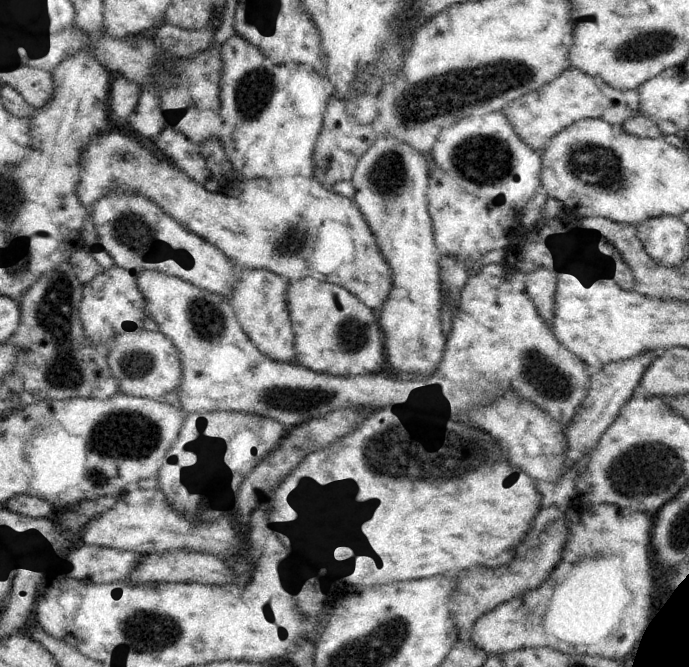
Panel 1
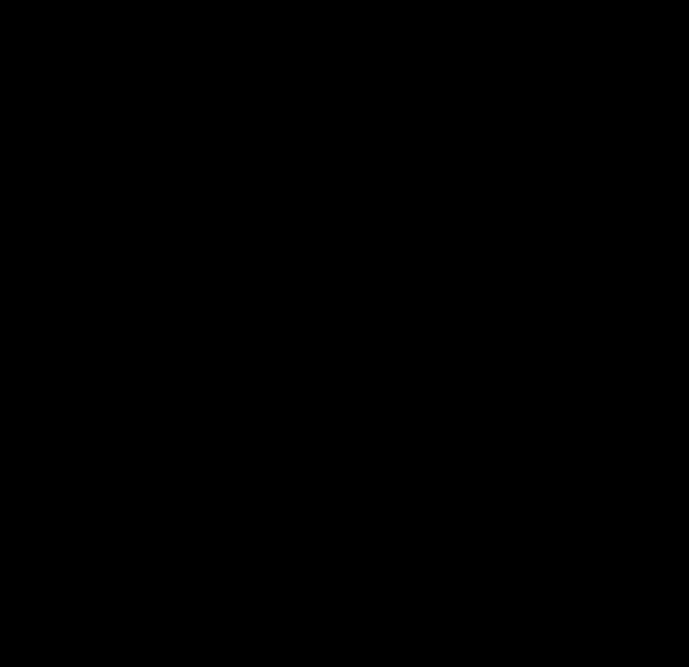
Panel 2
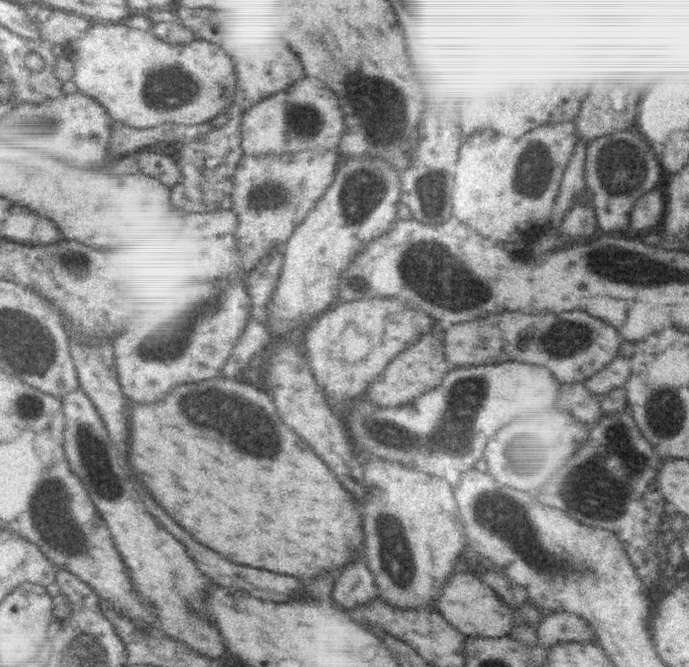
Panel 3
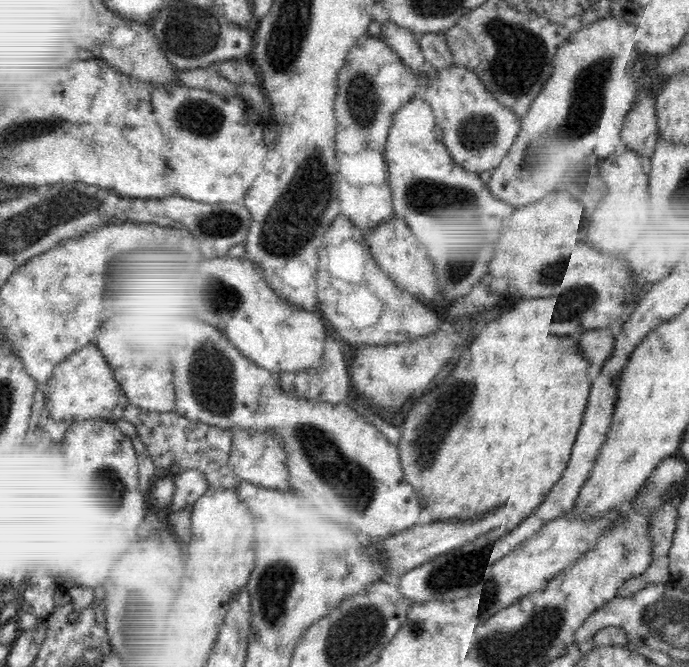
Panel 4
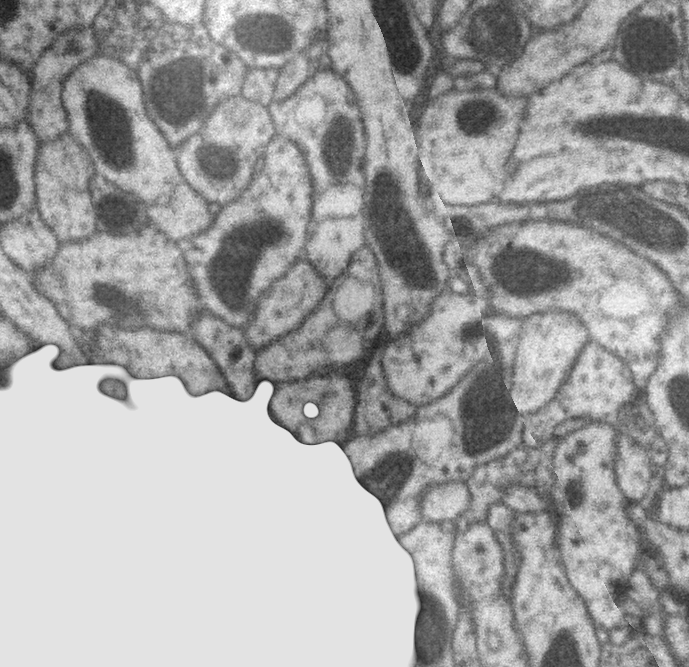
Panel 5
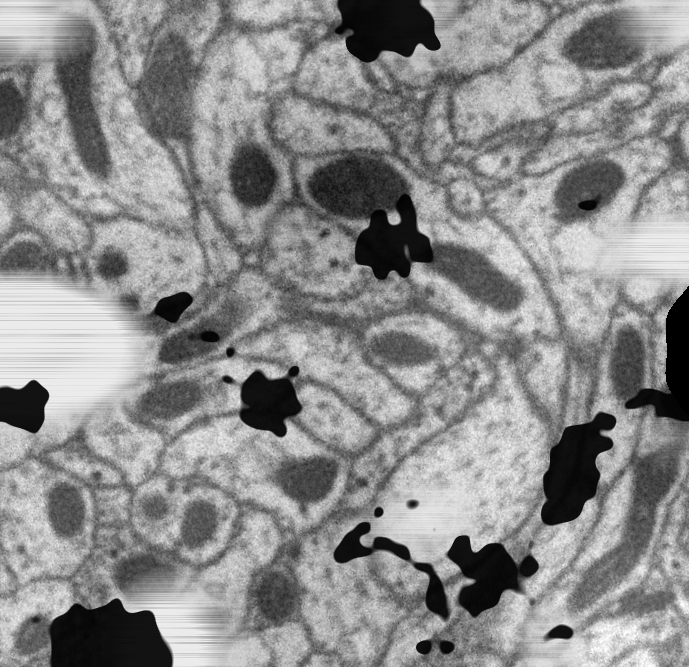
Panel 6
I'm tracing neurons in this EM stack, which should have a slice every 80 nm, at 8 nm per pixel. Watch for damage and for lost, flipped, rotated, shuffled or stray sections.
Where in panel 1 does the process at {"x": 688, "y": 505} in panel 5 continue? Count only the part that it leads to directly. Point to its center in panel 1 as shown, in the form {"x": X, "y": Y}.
{"x": 669, "y": 97}

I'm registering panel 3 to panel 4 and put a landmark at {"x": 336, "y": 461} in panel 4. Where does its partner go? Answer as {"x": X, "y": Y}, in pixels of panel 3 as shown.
{"x": 197, "y": 323}

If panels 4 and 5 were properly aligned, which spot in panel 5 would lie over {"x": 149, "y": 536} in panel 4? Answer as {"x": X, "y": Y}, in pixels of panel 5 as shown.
{"x": 552, "y": 571}

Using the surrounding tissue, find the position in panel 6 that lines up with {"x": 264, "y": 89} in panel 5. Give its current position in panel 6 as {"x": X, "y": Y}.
{"x": 119, "y": 490}

